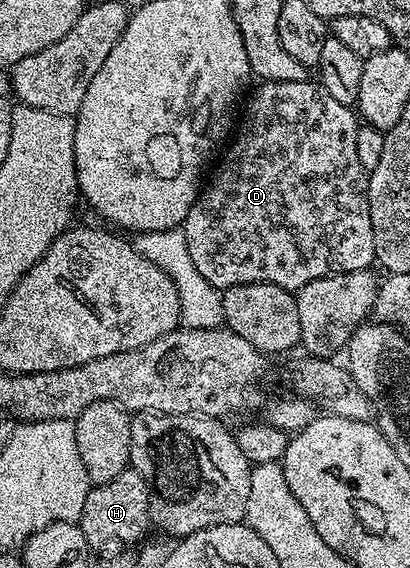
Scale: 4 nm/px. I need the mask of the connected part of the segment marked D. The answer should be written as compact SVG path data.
M312 79L299 82L268 82L258 83L249 105L245 108L245 117L241 120L241 129L232 137L231 143L224 149L225 157L213 176L213 181L202 187L197 200L187 214L183 231L187 238L187 254L191 254L191 262L199 269L199 274L207 278L213 288L224 290L240 284L274 284L296 293L298 288L307 286L307 282L318 280L324 276L366 270L374 263L375 238L371 230L371 210L369 209L369 194L367 191L367 173L359 162L359 153L355 151L355 134L359 127L358 117L354 109L343 102L335 102L331 94L327 94L320 83Z

